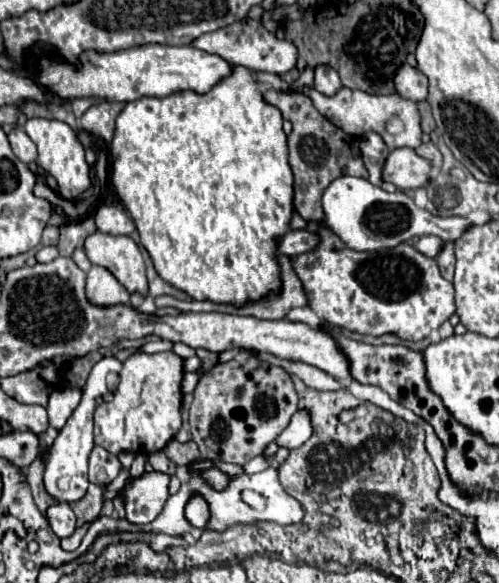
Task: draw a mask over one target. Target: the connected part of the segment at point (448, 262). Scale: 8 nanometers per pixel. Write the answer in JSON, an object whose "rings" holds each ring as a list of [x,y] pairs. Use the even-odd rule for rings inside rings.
{"rings":[[[446,241],[442,251],[436,255],[436,263],[442,271],[442,275],[450,281],[454,277],[454,243],[452,241]]]}

